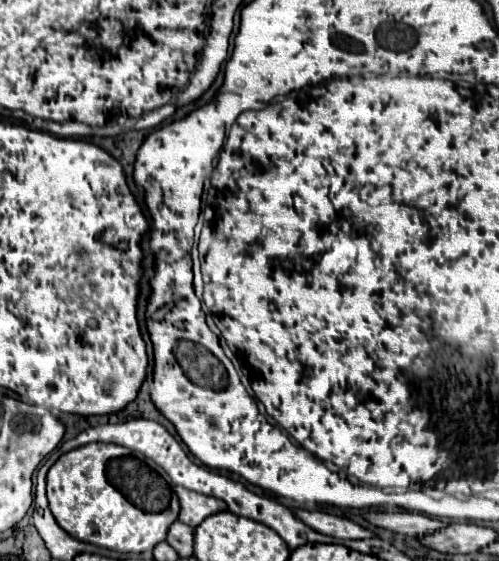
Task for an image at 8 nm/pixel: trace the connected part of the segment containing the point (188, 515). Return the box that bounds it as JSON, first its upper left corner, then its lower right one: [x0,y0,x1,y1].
[174,486,226,528]

